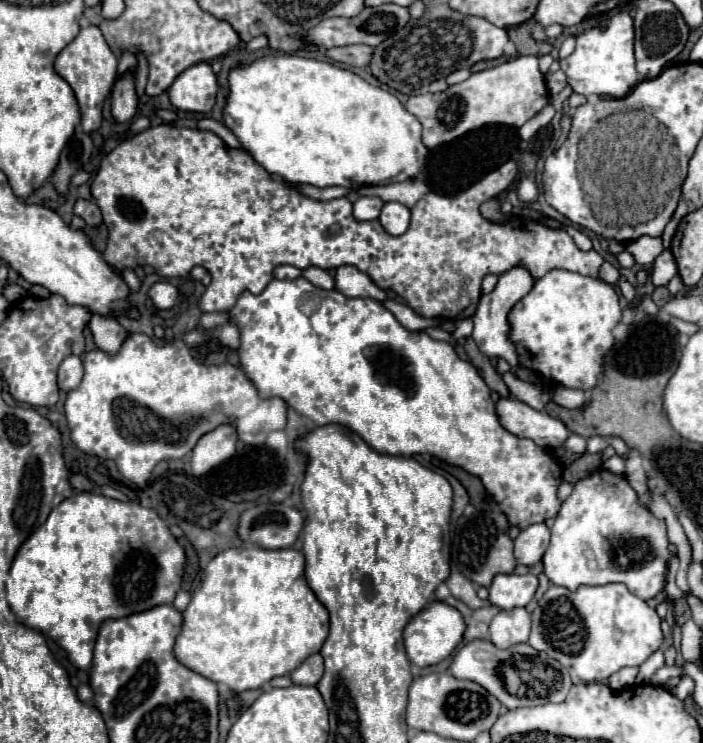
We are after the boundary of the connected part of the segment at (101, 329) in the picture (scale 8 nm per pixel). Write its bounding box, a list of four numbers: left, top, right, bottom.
[88,316,128,354]

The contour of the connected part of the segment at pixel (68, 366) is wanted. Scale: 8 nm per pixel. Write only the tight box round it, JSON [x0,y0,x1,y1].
[58,356,82,392]

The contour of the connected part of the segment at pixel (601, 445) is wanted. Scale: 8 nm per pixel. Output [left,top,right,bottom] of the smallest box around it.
[588,436,612,454]

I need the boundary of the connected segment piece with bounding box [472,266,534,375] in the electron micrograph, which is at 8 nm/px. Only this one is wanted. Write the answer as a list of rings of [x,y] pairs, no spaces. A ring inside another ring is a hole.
[[[514,266],[510,268],[508,272],[500,274],[498,276],[498,284],[496,288],[490,292],[490,294],[482,294],[480,298],[480,304],[476,308],[476,314],[472,316],[474,320],[474,332],[472,332],[472,338],[474,342],[478,344],[478,348],[490,356],[490,358],[506,358],[508,364],[511,367],[511,373],[516,375],[516,366],[518,366],[518,356],[516,356],[516,350],[512,346],[512,342],[508,340],[508,312],[510,308],[522,298],[526,296],[530,290],[532,290],[532,284],[534,284],[534,278],[530,274],[530,270],[526,266]]]

